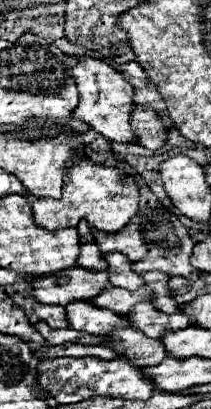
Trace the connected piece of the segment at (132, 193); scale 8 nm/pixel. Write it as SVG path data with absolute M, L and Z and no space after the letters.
M83 159L71 165L71 169L67 169L63 197L59 201L37 199L33 203L33 221L43 229L55 231L59 227L75 227L81 219L87 219L91 227L105 231L105 233L115 233L131 221L137 209L139 209L139 187L133 181L133 177L123 175L121 171L113 167L99 165L91 159Z

